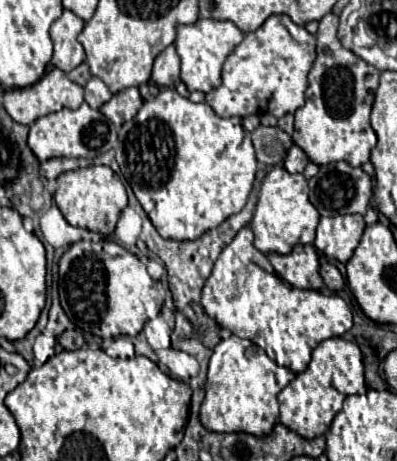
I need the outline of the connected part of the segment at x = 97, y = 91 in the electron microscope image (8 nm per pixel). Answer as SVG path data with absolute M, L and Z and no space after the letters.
M91 77L85 85L85 101L91 105L91 109L99 109L103 103L111 99L111 93L107 85L99 77Z

